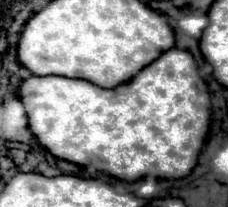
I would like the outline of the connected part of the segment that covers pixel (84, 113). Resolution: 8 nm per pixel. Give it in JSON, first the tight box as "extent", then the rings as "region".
{"extent":[18,47,210,181],"region":[[[176,47],[164,51],[132,79],[114,89],[104,89],[84,79],[56,75],[30,75],[18,89],[20,101],[26,109],[28,127],[42,147],[58,159],[66,159],[76,165],[94,165],[98,171],[124,181],[136,181],[148,175],[162,179],[186,177],[198,163],[210,125],[210,93],[206,91],[206,83],[198,77],[192,55]]]}

